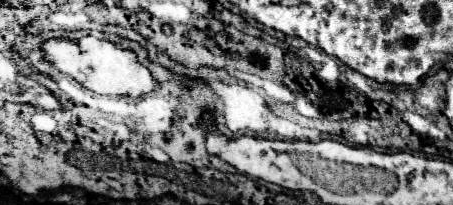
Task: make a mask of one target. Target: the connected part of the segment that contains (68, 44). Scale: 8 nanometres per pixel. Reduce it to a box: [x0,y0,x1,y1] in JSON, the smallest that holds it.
[41,35,161,99]

